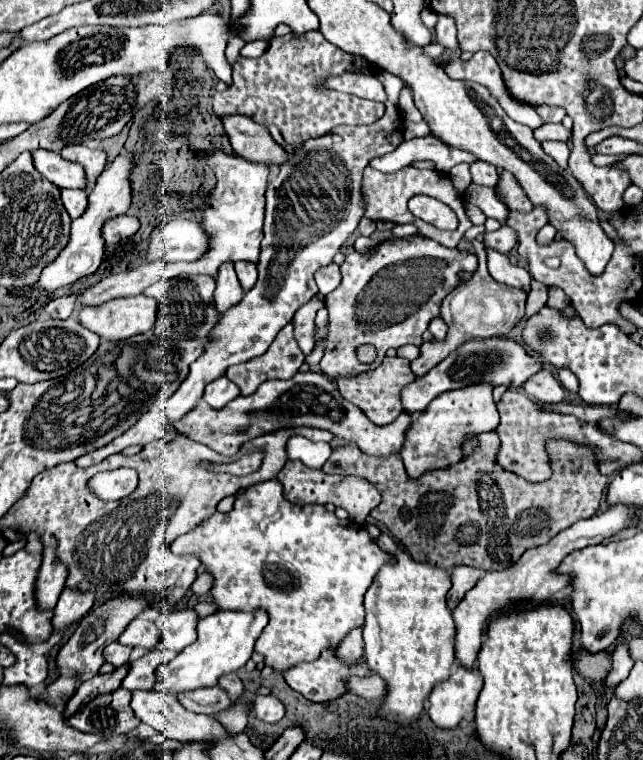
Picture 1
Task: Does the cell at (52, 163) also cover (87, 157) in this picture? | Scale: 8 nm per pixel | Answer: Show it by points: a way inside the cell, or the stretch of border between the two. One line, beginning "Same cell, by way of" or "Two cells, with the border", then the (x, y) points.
Two cells, with the border (61, 153), (64, 160), (82, 165), (88, 188)

